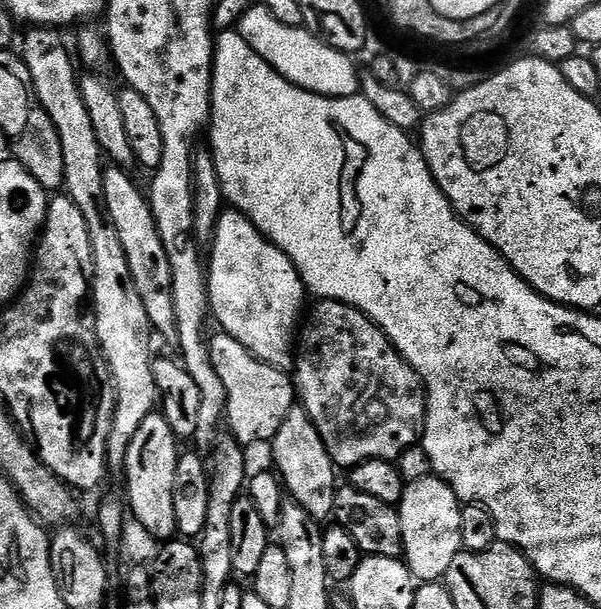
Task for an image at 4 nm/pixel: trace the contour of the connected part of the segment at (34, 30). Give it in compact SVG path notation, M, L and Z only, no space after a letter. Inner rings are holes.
M32 26L24 31L27 32L19 43L17 58L27 71L34 102L41 108L53 128L55 140L51 151L58 156L57 173L63 176L66 194L74 200L77 209L81 209L83 216L89 221L99 218L102 220L105 211L101 206L99 187L101 142L91 124L90 114L83 105L83 98L79 96L79 79L77 74L75 75L76 64L73 62L72 52L70 55L66 45L59 40L58 30Z

